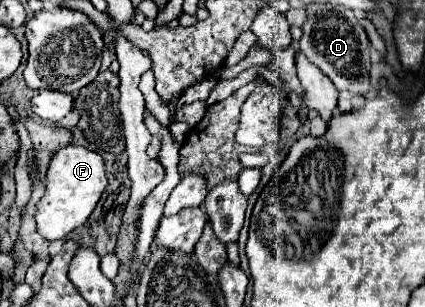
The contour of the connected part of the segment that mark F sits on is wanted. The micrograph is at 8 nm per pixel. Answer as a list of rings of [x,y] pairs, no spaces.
[[[69,145],[57,151],[51,159],[47,173],[47,193],[39,201],[39,211],[37,211],[39,233],[47,241],[65,239],[73,229],[81,227],[89,219],[105,187],[107,187],[105,161],[99,153],[77,145]]]

